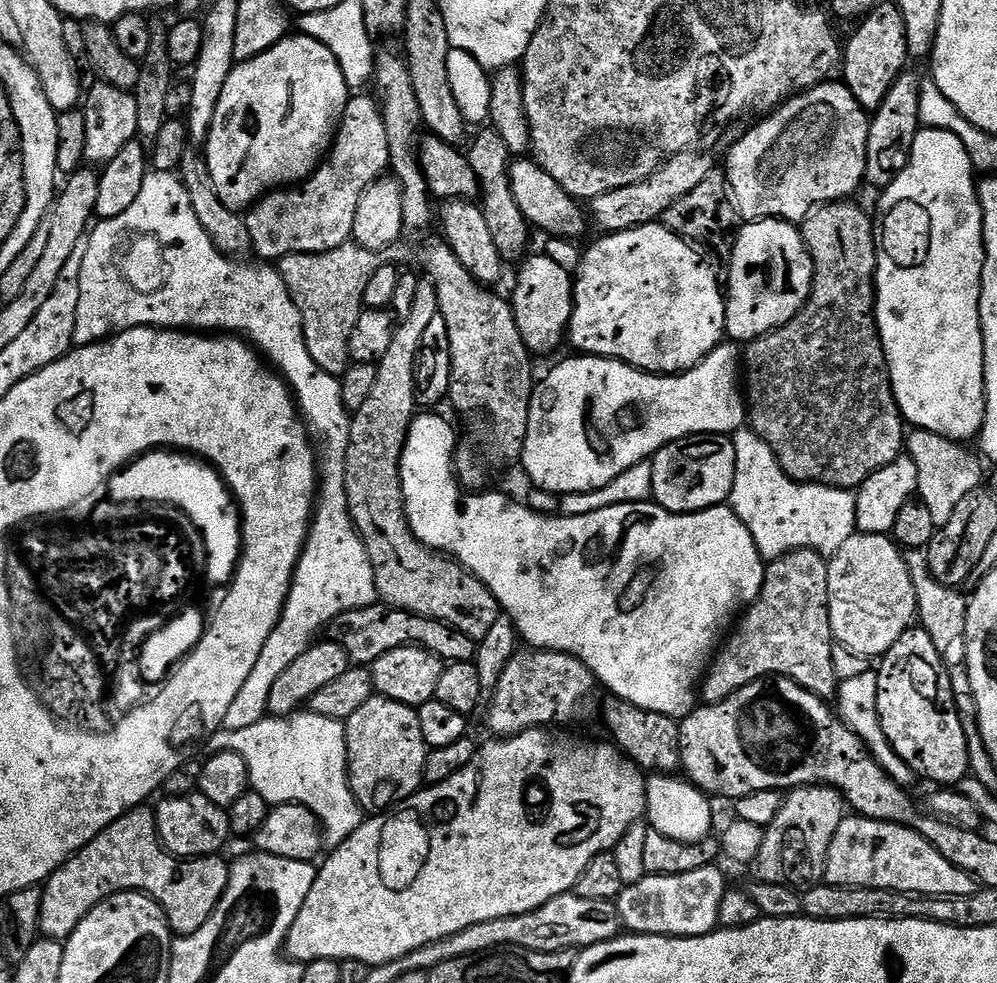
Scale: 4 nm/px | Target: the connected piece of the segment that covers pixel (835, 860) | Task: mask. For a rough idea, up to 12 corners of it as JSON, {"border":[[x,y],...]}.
{"border":[[849,815],[823,883],[969,896],[978,884],[926,837]]}

